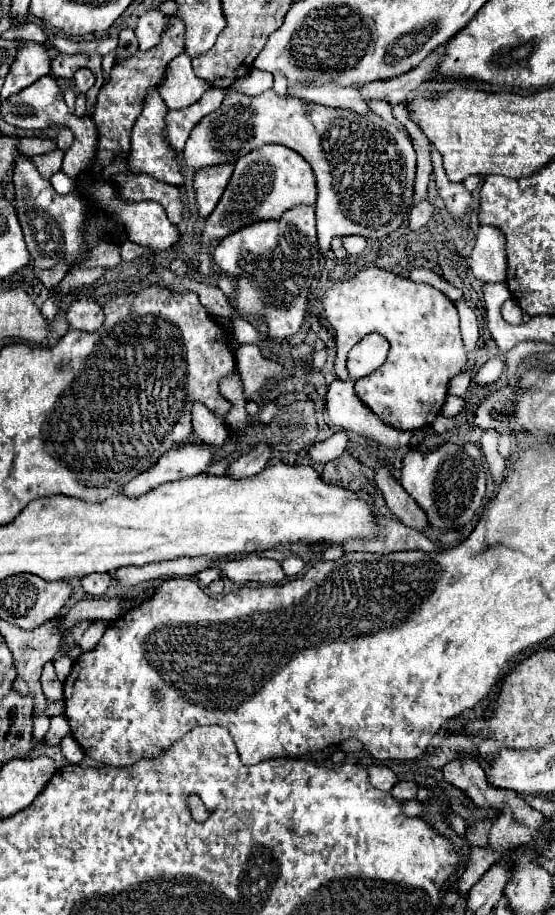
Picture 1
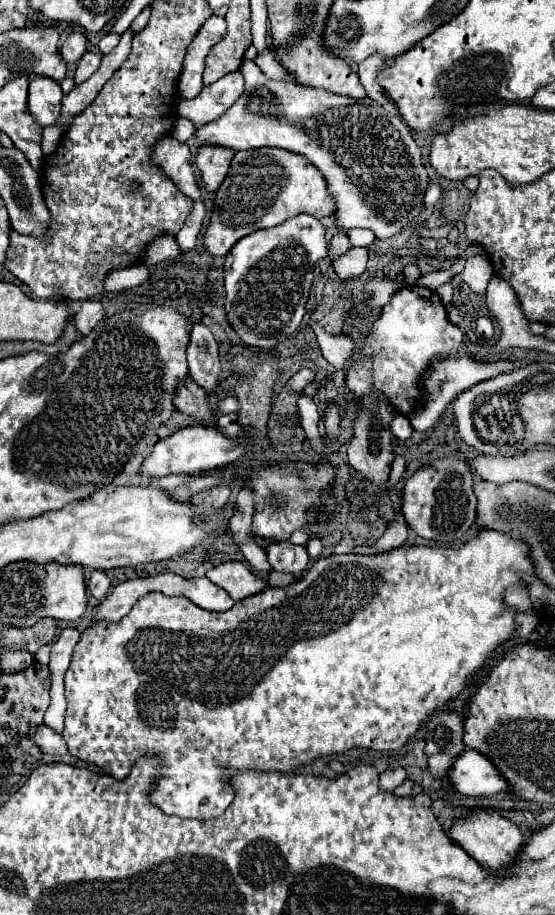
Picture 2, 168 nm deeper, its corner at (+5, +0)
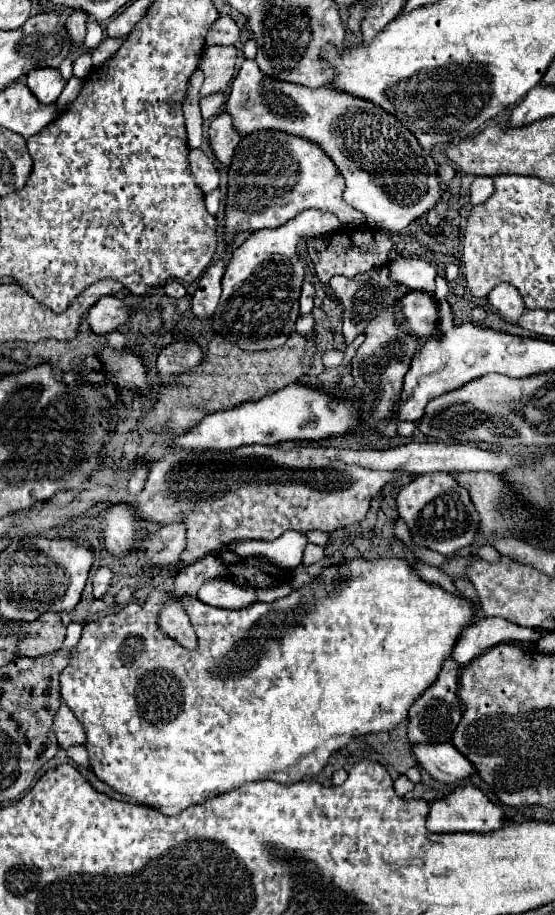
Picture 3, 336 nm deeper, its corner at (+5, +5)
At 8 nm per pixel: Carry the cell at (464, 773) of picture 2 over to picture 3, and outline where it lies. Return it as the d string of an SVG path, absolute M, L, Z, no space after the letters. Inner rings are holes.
M410 744L410 754L432 778L456 784L474 774L474 766L450 744Z

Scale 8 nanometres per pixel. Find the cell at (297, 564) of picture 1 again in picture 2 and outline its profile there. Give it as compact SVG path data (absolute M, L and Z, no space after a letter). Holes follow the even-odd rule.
M272 543L266 547L266 555L274 571L296 573L296 575L300 575L310 561L306 547L292 543Z

